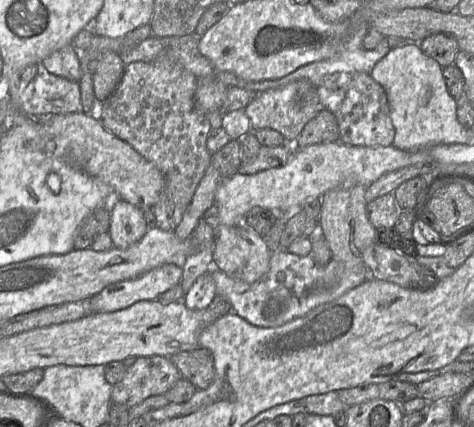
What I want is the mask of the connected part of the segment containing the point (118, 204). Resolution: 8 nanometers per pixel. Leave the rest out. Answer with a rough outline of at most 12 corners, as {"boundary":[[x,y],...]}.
{"boundary":[[109,204],[113,246],[127,249],[148,230],[143,210]]}

